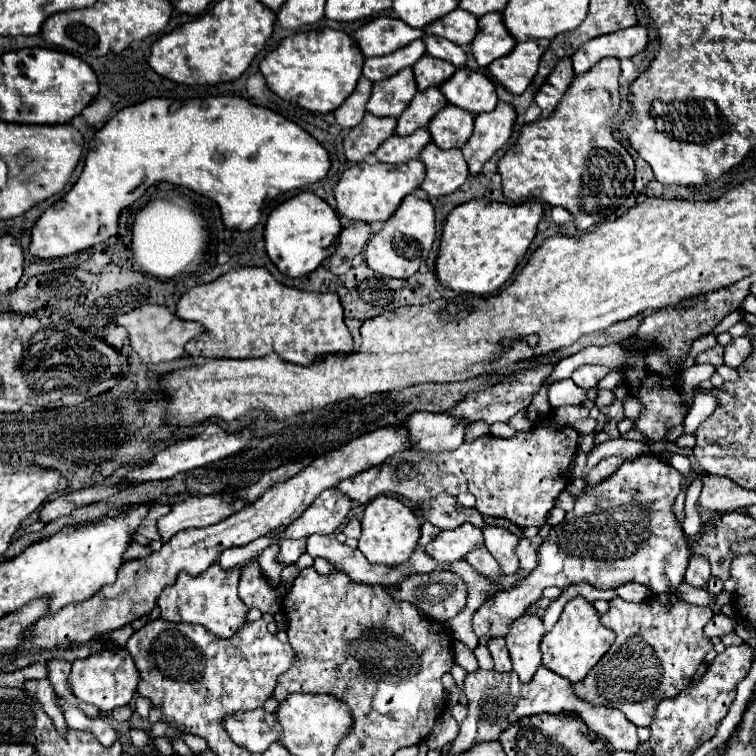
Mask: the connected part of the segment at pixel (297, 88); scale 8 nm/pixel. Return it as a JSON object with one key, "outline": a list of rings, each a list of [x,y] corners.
{"outline":[[[308,30],[284,38],[262,62],[260,72],[266,86],[286,102],[298,104],[310,112],[334,112],[352,94],[364,56],[358,44],[342,30]]]}

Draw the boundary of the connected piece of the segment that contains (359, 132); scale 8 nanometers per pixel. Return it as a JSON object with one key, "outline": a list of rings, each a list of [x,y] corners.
{"outline":[[[364,114],[362,122],[354,126],[344,138],[344,154],[350,162],[362,162],[366,154],[374,152],[378,144],[394,134],[396,118],[378,118]]]}

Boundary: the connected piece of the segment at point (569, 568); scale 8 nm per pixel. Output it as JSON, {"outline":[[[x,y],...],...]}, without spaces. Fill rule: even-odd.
{"outline":[[[642,454],[634,460],[626,460],[612,476],[598,482],[596,486],[586,486],[574,500],[574,510],[566,512],[566,518],[552,526],[550,536],[542,542],[542,548],[538,548],[538,566],[520,580],[518,586],[506,592],[498,592],[490,604],[482,604],[478,612],[472,616],[472,628],[474,634],[480,636],[504,636],[508,632],[508,626],[512,620],[524,614],[524,610],[534,604],[542,590],[548,586],[566,588],[576,582],[588,582],[594,588],[618,588],[626,582],[638,582],[648,586],[652,592],[676,592],[676,588],[684,580],[684,572],[688,566],[690,550],[686,544],[684,530],[676,518],[674,502],[676,496],[686,490],[698,476],[700,468],[692,466],[690,474],[680,474],[674,466],[670,466],[666,460],[654,456],[654,454]]]}

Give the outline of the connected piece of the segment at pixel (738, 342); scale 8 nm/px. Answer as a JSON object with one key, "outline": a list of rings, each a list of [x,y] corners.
{"outline":[[[746,336],[742,338],[734,338],[724,352],[724,364],[738,368],[742,364],[742,360],[746,360],[746,356],[750,354],[750,340]]]}

